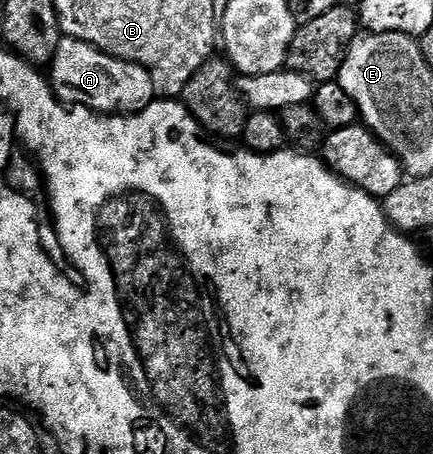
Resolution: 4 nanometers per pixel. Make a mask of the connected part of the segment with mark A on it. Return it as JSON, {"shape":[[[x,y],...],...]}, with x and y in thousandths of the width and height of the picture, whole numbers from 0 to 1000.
{"shape":[[[145,79],[111,152],[111,176],[136,222],[155,233],[189,231],[229,253],[321,249],[360,220],[346,159],[309,134],[279,134],[192,90]]]}

